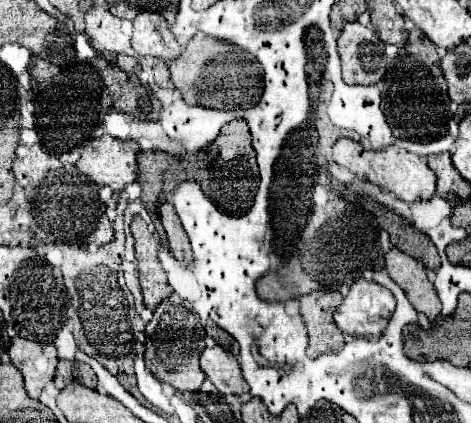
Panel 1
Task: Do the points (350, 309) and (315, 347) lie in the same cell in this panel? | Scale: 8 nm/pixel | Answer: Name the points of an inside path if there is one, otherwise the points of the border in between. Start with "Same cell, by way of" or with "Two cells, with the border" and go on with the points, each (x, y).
Two cells, with the border (343, 298), (342, 304), (335, 310), (333, 318), (336, 322), (336, 325), (338, 326), (338, 329), (340, 329), (340, 331), (344, 334)

